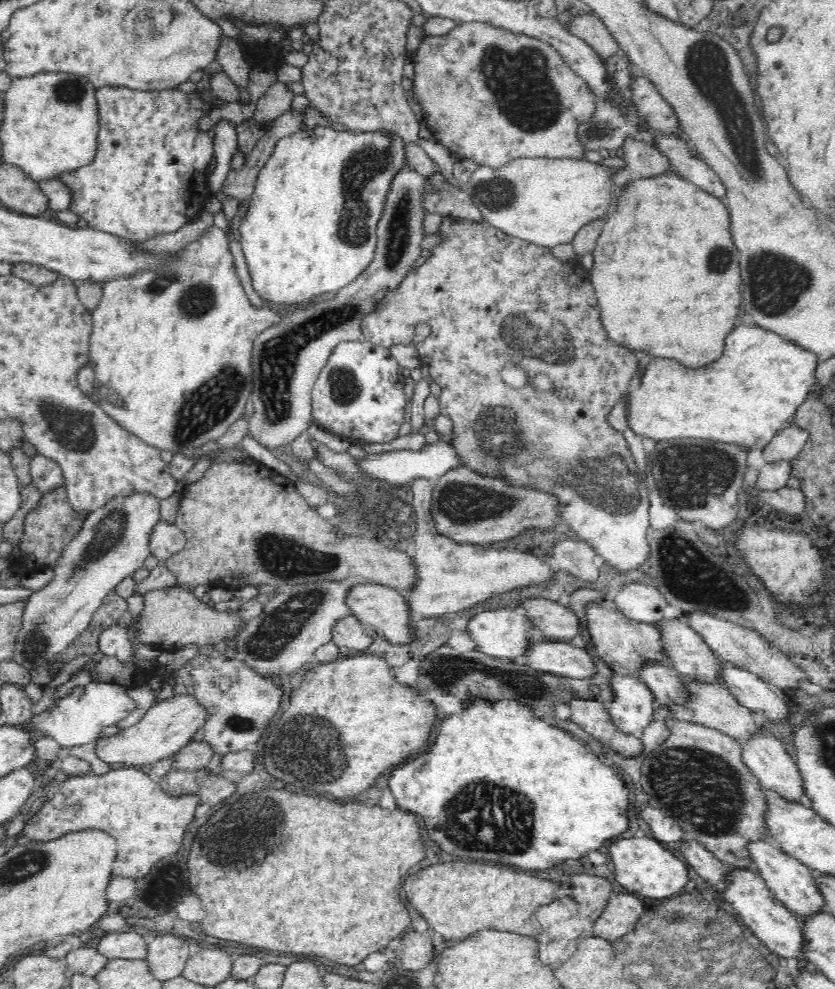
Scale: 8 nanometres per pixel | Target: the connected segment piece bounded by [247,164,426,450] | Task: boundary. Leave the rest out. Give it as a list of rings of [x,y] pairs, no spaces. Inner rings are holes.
[[[406,164],[396,171],[393,178],[390,179],[390,188],[386,194],[384,203],[384,212],[380,215],[375,224],[377,249],[368,265],[366,272],[356,278],[354,282],[344,288],[336,291],[333,295],[325,297],[322,302],[312,303],[310,307],[288,311],[287,320],[278,325],[263,330],[253,340],[252,352],[252,376],[253,389],[250,394],[250,404],[253,405],[247,424],[249,435],[267,449],[274,450],[281,446],[290,444],[294,438],[304,432],[310,425],[311,416],[311,398],[313,384],[319,375],[321,368],[327,361],[331,350],[342,341],[360,341],[363,340],[360,321],[366,314],[376,310],[380,300],[382,300],[386,291],[395,289],[399,280],[410,269],[413,269],[417,260],[422,257],[420,242],[424,240],[424,216],[426,213],[420,207],[420,196],[424,188],[424,178],[415,170],[412,170]]]

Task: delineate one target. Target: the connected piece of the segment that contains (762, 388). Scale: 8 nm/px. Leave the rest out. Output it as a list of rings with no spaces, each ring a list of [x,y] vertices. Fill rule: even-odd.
[[[742,323],[730,330],[724,340],[722,354],[701,367],[687,367],[674,359],[654,357],[646,366],[640,387],[624,394],[625,421],[634,434],[656,441],[671,438],[697,438],[738,443],[748,450],[764,448],[778,430],[786,428],[794,408],[804,400],[812,384],[812,370],[818,360],[812,353],[802,350],[787,340],[759,326]]]

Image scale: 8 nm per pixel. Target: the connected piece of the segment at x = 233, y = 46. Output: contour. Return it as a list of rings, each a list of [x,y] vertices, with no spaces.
[[[224,35],[222,44],[216,50],[215,63],[220,63],[222,70],[228,74],[236,86],[247,88],[252,67],[243,55],[242,46],[237,40]]]

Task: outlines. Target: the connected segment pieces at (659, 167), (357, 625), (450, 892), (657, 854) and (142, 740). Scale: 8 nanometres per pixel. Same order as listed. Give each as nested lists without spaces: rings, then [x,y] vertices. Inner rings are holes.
[[[626,137],[622,141],[621,148],[627,168],[642,178],[652,178],[658,174],[666,174],[666,171],[672,171],[667,158],[654,147],[648,146],[645,141]]]
[[[348,614],[336,622],[333,630],[332,642],[336,645],[365,650],[372,644],[374,633],[369,627],[363,625],[358,618]]]
[[[444,862],[428,866],[402,882],[402,890],[406,900],[412,904],[420,914],[428,920],[430,930],[434,930],[439,937],[452,938],[446,940],[456,942],[468,937],[468,934],[476,930],[504,930],[504,932],[516,932],[516,926],[528,918],[530,912],[534,912],[542,904],[550,904],[558,894],[558,886],[552,886],[552,882],[540,882],[540,878],[528,878],[526,874],[520,874],[516,870],[508,870],[502,866],[486,866],[478,862]]]
[[[632,837],[616,840],[610,846],[610,860],[616,864],[613,870],[616,882],[626,888],[628,893],[648,898],[666,898],[679,893],[689,881],[689,865],[672,855],[658,839]]]
[[[177,694],[170,698],[160,699],[152,703],[144,718],[131,728],[116,733],[114,736],[96,739],[94,754],[106,764],[117,762],[147,768],[155,760],[167,757],[173,752],[179,752],[186,746],[198,730],[204,726],[209,718],[208,706],[192,694]]]

